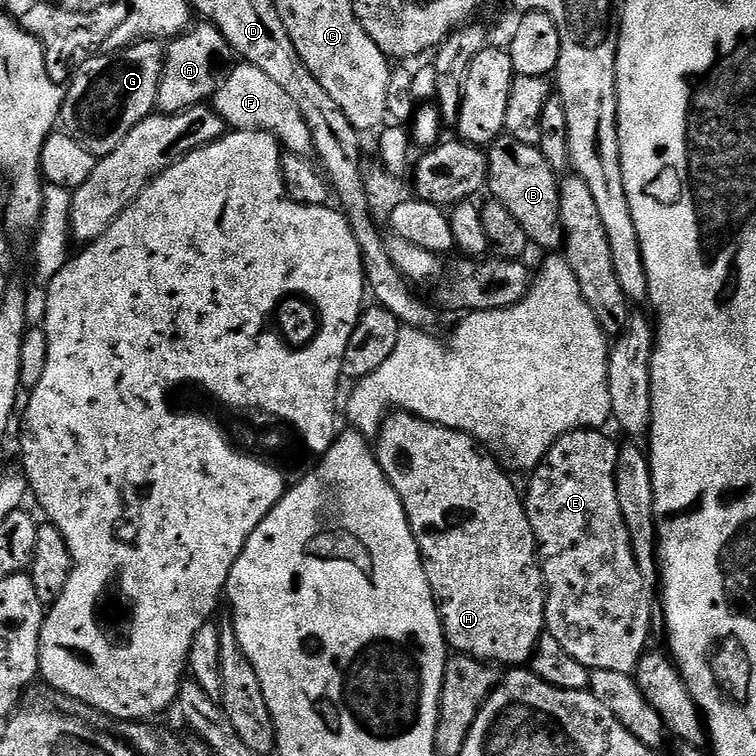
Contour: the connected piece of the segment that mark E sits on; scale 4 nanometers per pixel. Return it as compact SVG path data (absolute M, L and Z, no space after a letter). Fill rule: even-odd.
M579 428L576 432L567 432L565 436L558 438L558 442L554 442L554 446L550 446L550 450L544 456L543 462L531 473L532 481L528 484L528 492L526 488L524 509L532 527L532 533L536 539L536 550L540 561L540 569L544 575L544 587L546 589L544 627L547 635L558 638L558 643L562 645L562 650L566 650L566 654L570 654L570 658L578 658L578 662L582 662L584 668L594 670L589 675L588 690L594 694L598 702L601 702L602 706L610 710L622 722L622 726L626 726L639 741L642 741L648 748L658 750L662 748L661 745L664 742L664 736L666 737L664 719L646 702L645 696L642 694L641 688L638 687L633 676L633 673L635 673L636 668L640 664L640 659L644 657L644 653L649 651L650 648L648 635L652 632L652 592L648 589L649 577L646 575L644 569L638 566L638 562L634 556L630 530L626 528L626 518L622 516L622 506L618 504L616 467L618 466L618 454L620 450L617 441L612 441L606 433L607 431L597 430L595 428Z

